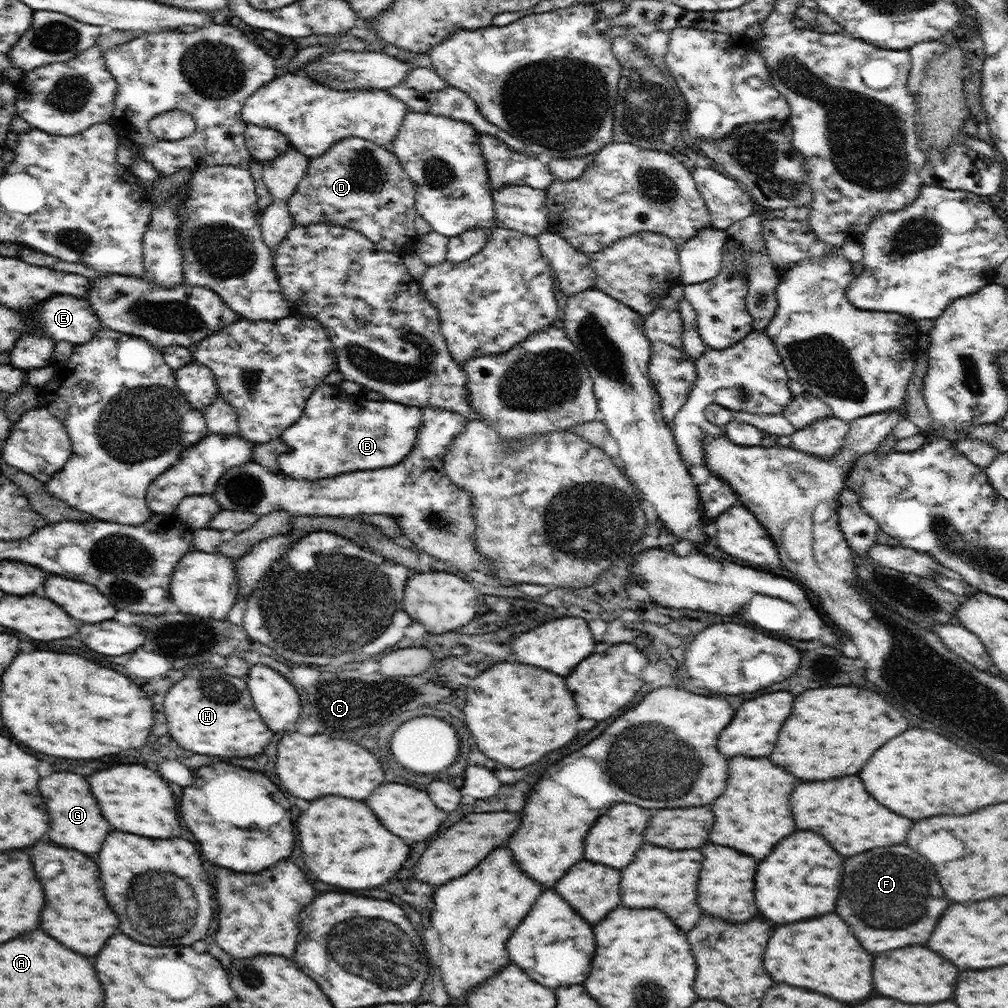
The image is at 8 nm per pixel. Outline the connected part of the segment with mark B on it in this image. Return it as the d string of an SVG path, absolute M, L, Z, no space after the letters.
M322 383L306 401L302 416L279 436L282 447L278 455L280 470L296 480L332 478L358 470L371 471L394 466L404 460L416 446L422 426L422 409L392 401L367 400L362 394L347 393L341 385Z

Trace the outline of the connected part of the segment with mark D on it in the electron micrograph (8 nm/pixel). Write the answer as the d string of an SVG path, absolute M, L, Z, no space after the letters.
M358 137L339 140L322 156L309 157L308 171L297 185L294 195L288 200L290 215L296 225L331 224L353 228L368 238L374 248L406 255L418 252L420 236L414 229L414 218L417 216L415 204L415 185L399 163L398 157L384 146L371 140Z

